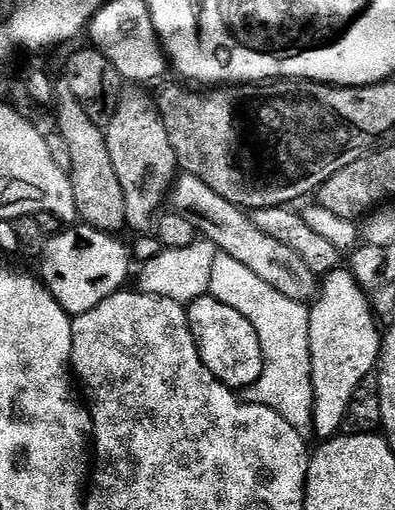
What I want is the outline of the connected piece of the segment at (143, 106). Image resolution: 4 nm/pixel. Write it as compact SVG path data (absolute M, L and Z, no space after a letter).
M143 88L124 89L117 112L112 114L105 126L109 156L127 201L127 226L139 230L152 225L151 205L168 197L169 187L176 177L177 149L173 141L169 122L163 119L159 106L146 94Z

